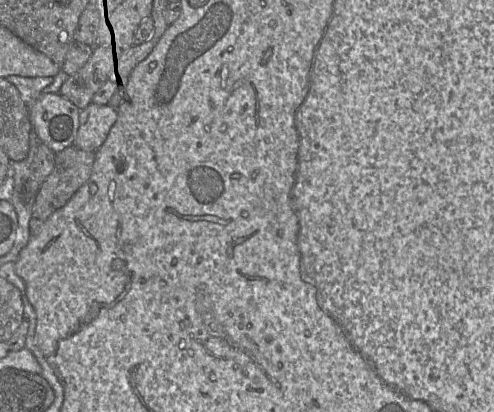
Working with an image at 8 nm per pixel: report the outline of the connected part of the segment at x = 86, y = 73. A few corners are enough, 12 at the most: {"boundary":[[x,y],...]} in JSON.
{"boundary":[[97,45],[85,64],[68,75],[59,94],[80,110],[107,79],[116,55]]}

